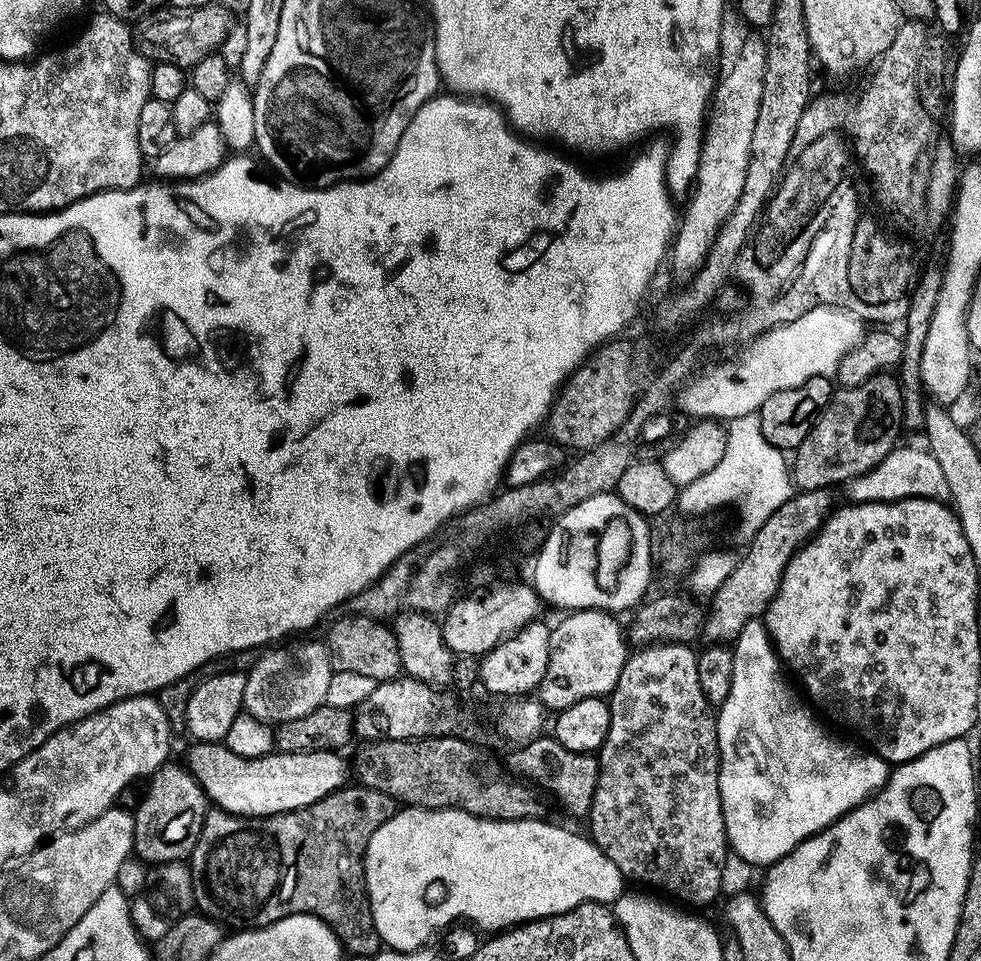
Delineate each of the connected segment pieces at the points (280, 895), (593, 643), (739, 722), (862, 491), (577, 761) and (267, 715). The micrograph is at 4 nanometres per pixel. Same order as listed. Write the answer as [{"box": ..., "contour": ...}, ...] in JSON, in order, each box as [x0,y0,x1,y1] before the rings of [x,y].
[{"box":[190,786,397,928],"contour":[[[345,786],[332,792],[326,798],[314,802],[310,806],[302,806],[293,812],[283,812],[277,816],[267,814],[245,814],[235,816],[233,812],[225,812],[223,808],[209,807],[205,814],[205,822],[202,826],[197,844],[190,853],[190,867],[193,878],[193,898],[195,907],[205,916],[220,921],[221,925],[231,926],[232,918],[228,918],[224,912],[220,912],[220,894],[212,890],[210,882],[210,866],[216,856],[216,878],[218,878],[218,850],[230,840],[236,844],[242,842],[244,834],[252,836],[254,848],[264,848],[264,844],[256,842],[270,842],[270,886],[264,890],[264,872],[262,872],[262,916],[260,916],[260,928],[267,924],[278,922],[290,914],[310,914],[327,923],[338,922],[338,906],[340,898],[350,898],[350,892],[361,892],[364,888],[364,855],[370,838],[374,838],[374,830],[382,826],[391,816],[397,812],[397,801],[390,798],[390,794],[382,794],[382,790],[374,790],[363,786]]]},{"box":[538,608,630,714],"contour":[[[582,608],[567,613],[565,620],[554,624],[550,634],[550,658],[546,662],[546,674],[538,689],[538,699],[545,709],[559,714],[564,709],[582,702],[583,699],[607,697],[614,690],[618,678],[622,674],[622,666],[630,655],[630,647],[624,641],[624,632],[615,615],[598,608]]]},{"box":[716,620,890,866],"contour":[[[752,620],[742,630],[742,634],[734,641],[731,649],[733,656],[733,680],[730,682],[729,696],[724,699],[724,703],[719,705],[716,716],[716,737],[720,747],[720,773],[718,774],[718,786],[720,787],[720,797],[722,798],[722,814],[724,815],[724,825],[728,835],[728,847],[733,853],[736,852],[748,864],[761,864],[767,866],[773,864],[775,860],[780,860],[790,850],[794,850],[804,840],[810,839],[821,832],[823,828],[829,828],[838,817],[844,816],[852,808],[857,808],[863,804],[869,796],[877,793],[883,788],[890,775],[890,765],[888,761],[875,752],[868,750],[859,752],[856,748],[851,748],[848,744],[843,744],[840,740],[835,740],[822,725],[816,721],[816,716],[811,712],[813,709],[800,701],[801,693],[788,685],[788,680],[784,677],[785,669],[782,661],[776,654],[776,647],[772,645],[772,638],[768,634],[760,620]]]},{"box":[843,446,949,503],"contour":[[[898,446],[892,450],[876,467],[849,480],[843,487],[845,499],[849,503],[868,503],[870,501],[896,501],[906,497],[930,497],[947,499],[949,487],[943,476],[942,466],[932,452],[920,446]]]},{"box":[519,734,599,817],"contour":[[[541,734],[535,740],[527,741],[523,748],[525,756],[520,760],[519,775],[534,778],[536,787],[549,797],[552,795],[570,815],[587,817],[594,802],[594,790],[598,786],[599,759],[591,752],[576,753],[574,750],[568,750],[548,734]]]},{"box":[243,642,334,726],"contour":[[[300,642],[288,648],[278,646],[274,652],[265,651],[258,663],[246,674],[243,709],[257,722],[278,726],[307,716],[325,704],[334,671],[334,660],[325,643]]]}]

